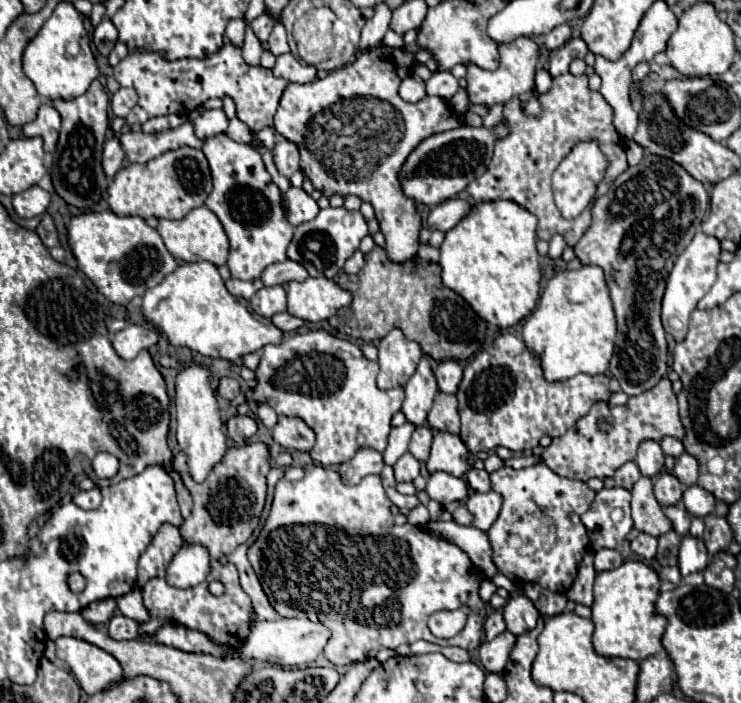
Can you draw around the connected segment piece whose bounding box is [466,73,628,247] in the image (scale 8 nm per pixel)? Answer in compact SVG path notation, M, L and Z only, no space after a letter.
M570 73L560 75L554 79L552 89L544 95L540 95L542 101L542 115L540 117L528 117L520 111L518 97L508 101L504 105L504 117L510 123L512 131L506 139L496 141L492 163L488 165L488 171L472 181L466 189L466 193L476 201L514 201L532 215L538 217L538 239L548 241L554 233L564 235L570 247L580 241L580 237L588 231L588 225L592 223L592 211L590 207L580 213L576 219L564 219L560 211L554 205L552 199L552 187L550 177L554 169L560 165L560 161L580 143L580 141L596 141L600 145L600 151L608 159L606 175L608 175L608 189L610 181L614 181L620 173L628 169L624 145L612 125L612 107L604 101L604 97L598 91L590 91L588 77L580 75L574 77Z

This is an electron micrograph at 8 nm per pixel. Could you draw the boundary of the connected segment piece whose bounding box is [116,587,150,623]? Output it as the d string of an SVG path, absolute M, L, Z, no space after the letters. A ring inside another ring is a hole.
M134 587L130 593L126 593L124 597L118 597L116 599L116 607L118 611L124 615L124 617L130 617L134 621L148 621L148 611L142 603L142 593L140 593L140 587Z

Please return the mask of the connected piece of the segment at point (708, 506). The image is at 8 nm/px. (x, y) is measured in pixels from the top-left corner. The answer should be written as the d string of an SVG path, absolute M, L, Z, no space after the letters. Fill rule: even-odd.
M700 485L686 487L682 501L684 501L684 507L686 507L692 515L696 515L696 517L700 517L700 519L704 519L706 515L714 513L714 503L716 503L716 499L714 499L712 493L708 493L708 491L706 491L704 487L700 487Z

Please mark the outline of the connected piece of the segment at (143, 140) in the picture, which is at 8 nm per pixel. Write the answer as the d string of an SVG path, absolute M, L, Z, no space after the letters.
M186 121L184 125L176 127L176 129L168 129L162 133L122 133L120 135L120 143L126 151L126 157L132 163L146 163L166 151L178 149L178 147L194 147L194 149L202 149L204 139L194 135L192 125Z

